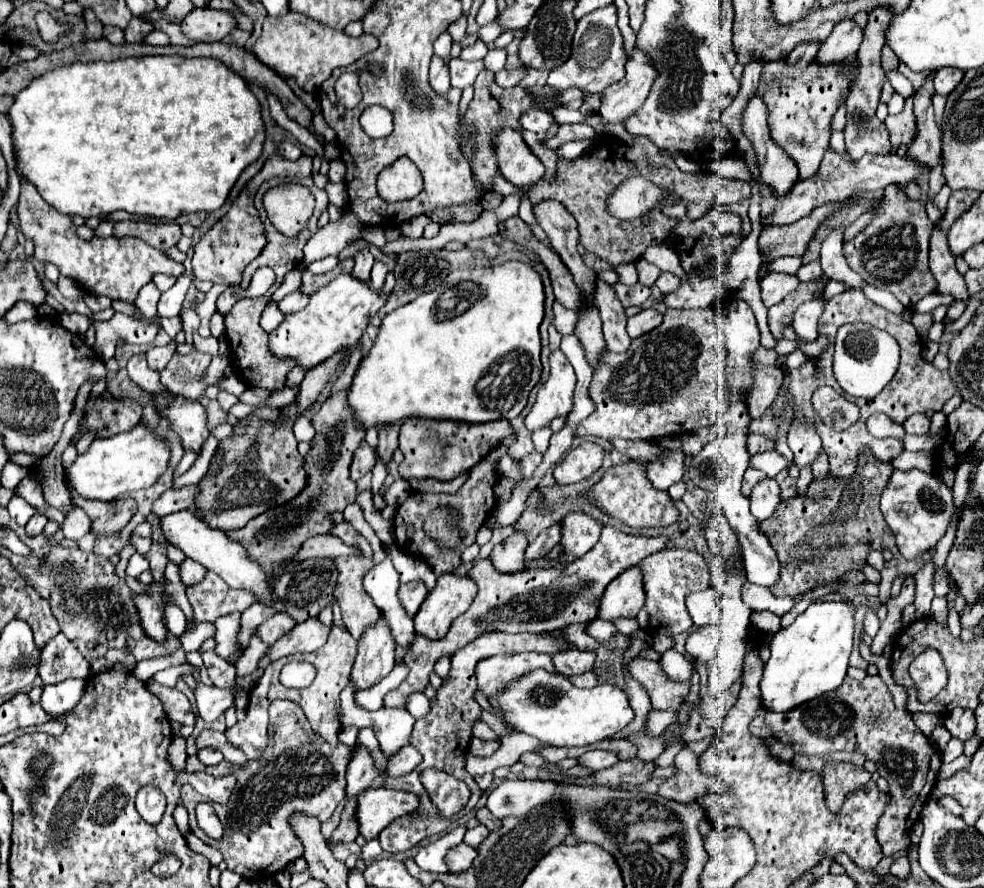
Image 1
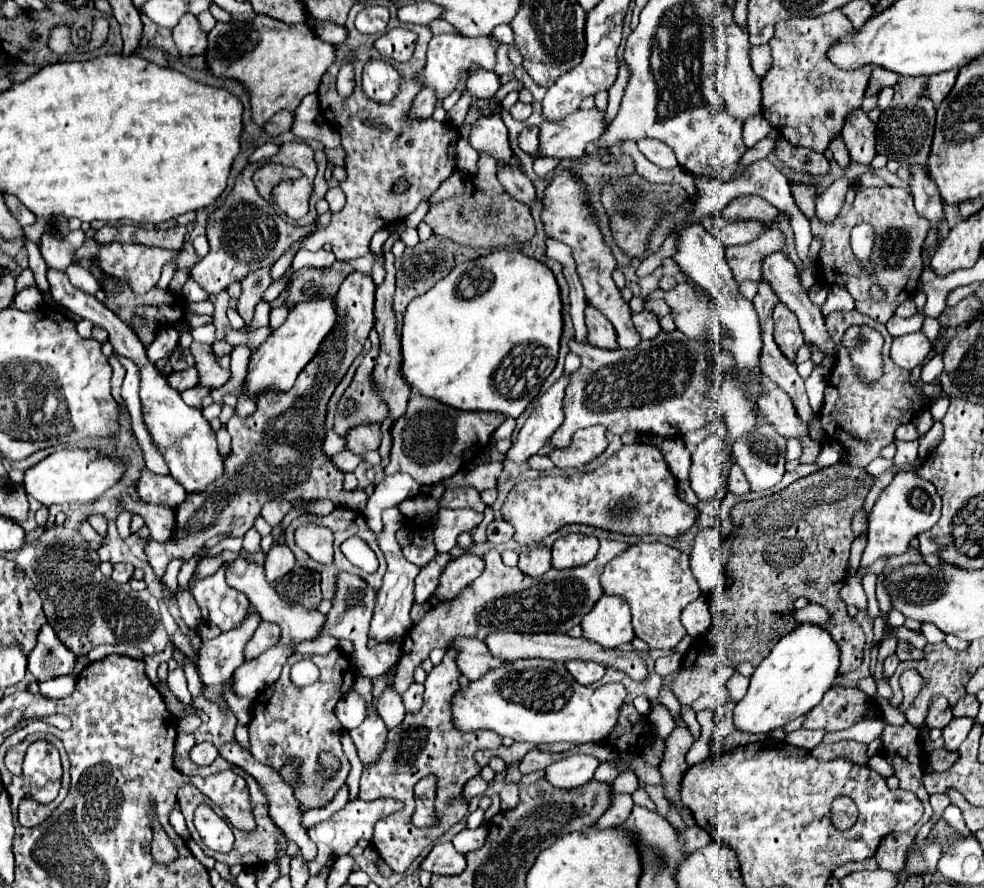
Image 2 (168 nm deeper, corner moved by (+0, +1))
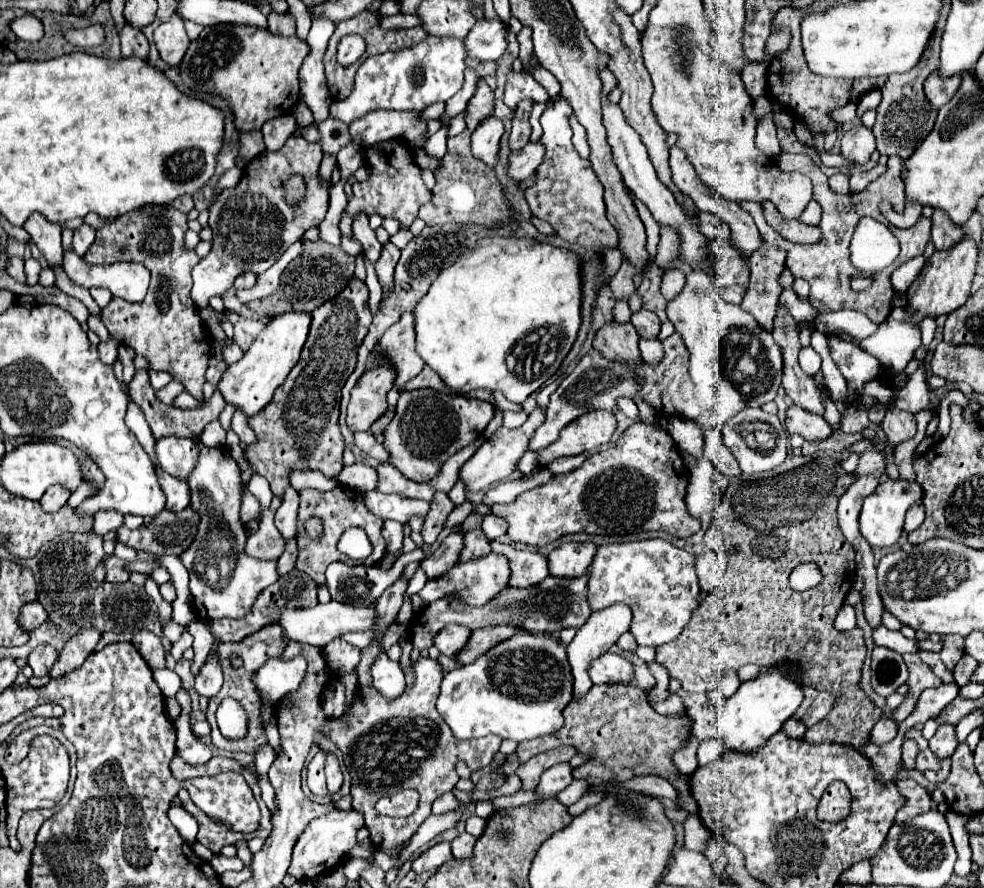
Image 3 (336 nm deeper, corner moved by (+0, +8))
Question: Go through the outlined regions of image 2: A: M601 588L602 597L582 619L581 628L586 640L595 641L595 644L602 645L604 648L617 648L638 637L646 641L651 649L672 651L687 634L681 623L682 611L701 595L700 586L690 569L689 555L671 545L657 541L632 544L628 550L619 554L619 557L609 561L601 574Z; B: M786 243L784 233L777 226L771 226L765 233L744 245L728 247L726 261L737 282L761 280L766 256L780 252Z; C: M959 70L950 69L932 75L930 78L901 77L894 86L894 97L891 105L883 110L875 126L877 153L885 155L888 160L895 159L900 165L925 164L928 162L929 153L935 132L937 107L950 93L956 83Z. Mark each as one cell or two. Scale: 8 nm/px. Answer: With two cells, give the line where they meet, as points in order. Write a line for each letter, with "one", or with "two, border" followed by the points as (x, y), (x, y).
A: two, border (603, 594), (620, 595), (628, 603), (630, 622), (635, 636)
B: one
C: two, border (927, 78), (924, 86), (925, 94), (936, 107)

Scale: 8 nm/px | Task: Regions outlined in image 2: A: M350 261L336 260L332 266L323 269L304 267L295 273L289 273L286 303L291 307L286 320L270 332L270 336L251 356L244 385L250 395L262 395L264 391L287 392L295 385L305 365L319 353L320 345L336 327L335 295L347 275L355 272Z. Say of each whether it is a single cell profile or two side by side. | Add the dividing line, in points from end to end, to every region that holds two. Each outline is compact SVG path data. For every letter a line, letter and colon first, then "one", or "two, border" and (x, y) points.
A: two, border (334, 296), (320, 296), (316, 299), (299, 302), (291, 307)

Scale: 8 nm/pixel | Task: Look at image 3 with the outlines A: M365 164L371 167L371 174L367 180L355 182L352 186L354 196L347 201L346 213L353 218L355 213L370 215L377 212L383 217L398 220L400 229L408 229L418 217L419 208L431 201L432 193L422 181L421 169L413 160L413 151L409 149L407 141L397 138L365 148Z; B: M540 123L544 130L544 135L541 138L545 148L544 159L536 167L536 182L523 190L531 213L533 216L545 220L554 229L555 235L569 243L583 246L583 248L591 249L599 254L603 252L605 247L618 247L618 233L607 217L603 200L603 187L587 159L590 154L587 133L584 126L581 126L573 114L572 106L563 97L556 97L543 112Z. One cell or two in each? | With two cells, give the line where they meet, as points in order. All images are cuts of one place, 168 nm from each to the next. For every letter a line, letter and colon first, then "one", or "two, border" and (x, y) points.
A: one
B: two, border (572, 112), (568, 118), (568, 123), (572, 130), (572, 145), (577, 153), (586, 159)

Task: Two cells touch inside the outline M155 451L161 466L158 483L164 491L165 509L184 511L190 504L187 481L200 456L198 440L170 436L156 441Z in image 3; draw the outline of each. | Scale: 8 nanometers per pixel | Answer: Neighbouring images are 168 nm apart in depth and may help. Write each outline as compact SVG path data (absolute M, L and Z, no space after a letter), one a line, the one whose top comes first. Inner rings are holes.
M170 436L156 441L155 451L166 474L187 483L200 456L198 440Z
M161 469L157 470L157 478L161 490L165 494L165 509L172 512L184 511L190 504L190 488L188 483L178 481Z

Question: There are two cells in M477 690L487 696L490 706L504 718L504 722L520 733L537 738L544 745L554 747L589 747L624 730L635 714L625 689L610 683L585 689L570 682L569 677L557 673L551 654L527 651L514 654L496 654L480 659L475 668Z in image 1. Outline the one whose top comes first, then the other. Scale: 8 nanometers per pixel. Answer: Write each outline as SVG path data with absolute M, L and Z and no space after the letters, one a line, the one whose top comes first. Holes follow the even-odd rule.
M527 651L514 654L496 654L480 659L475 668L477 690L485 696L497 694L505 683L537 668L557 673L551 654Z
M537 668L505 683L497 694L487 697L490 706L504 722L520 733L537 738L554 747L589 747L624 730L635 714L625 689L610 683L585 689L570 682L569 677Z

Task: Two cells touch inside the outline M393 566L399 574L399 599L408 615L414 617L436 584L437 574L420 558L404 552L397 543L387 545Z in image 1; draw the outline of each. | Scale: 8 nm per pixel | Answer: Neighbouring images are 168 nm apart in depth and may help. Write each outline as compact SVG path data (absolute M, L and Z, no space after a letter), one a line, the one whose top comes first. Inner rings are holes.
M392 543L387 545L387 547L391 554L393 566L398 571L401 584L422 581L428 590L432 591L436 584L437 574L432 571L431 566L427 562L404 552L397 543Z
M412 581L399 586L399 599L408 615L414 617L420 606L426 600L429 590L422 581Z

